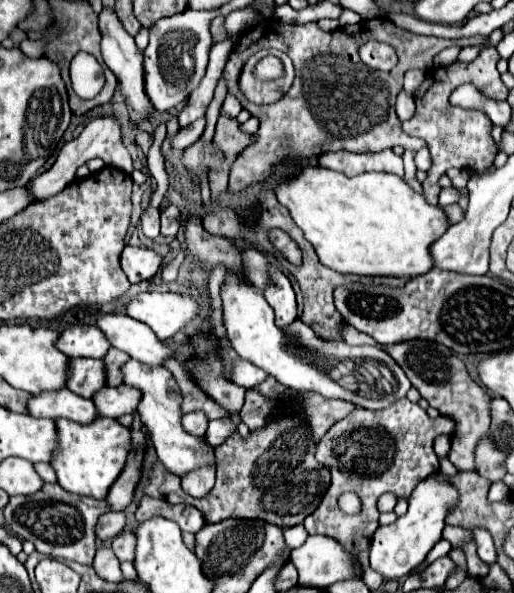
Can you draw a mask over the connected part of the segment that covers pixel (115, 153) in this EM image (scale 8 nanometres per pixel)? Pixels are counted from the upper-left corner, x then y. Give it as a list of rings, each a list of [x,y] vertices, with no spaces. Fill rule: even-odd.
[[[105,116],[105,118],[91,120],[85,126],[85,130],[79,134],[79,138],[75,138],[71,142],[65,142],[65,146],[61,148],[55,164],[47,172],[39,174],[37,178],[33,178],[29,182],[29,190],[33,192],[33,198],[35,200],[45,200],[45,198],[51,198],[57,192],[61,192],[65,186],[69,186],[75,180],[77,168],[83,166],[91,158],[103,158],[103,162],[107,166],[113,166],[113,168],[119,168],[119,170],[131,174],[133,162],[131,162],[131,156],[129,156],[129,152],[125,150],[123,142],[121,142],[121,124],[119,124],[119,120],[115,116]]]

